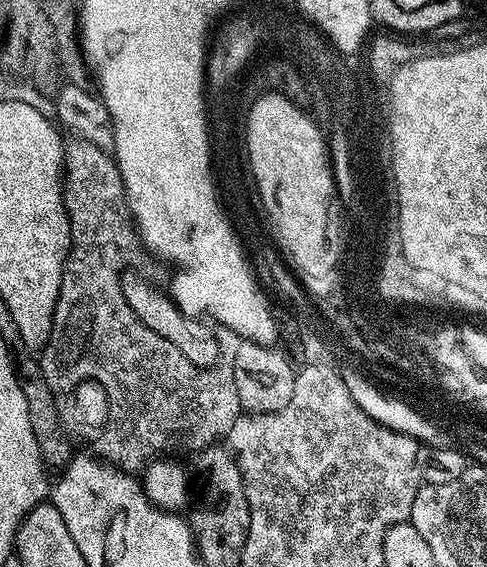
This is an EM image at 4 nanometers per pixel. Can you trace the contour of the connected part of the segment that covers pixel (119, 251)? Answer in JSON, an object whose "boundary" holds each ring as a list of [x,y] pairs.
{"boundary":[[[80,137],[74,138],[73,141],[74,143],[70,147],[68,144],[63,151],[63,202],[69,218],[69,255],[65,259],[65,268],[61,274],[61,288],[53,314],[51,337],[39,352],[39,362],[41,372],[47,383],[47,389],[51,389],[51,393],[55,397],[61,426],[65,428],[66,432],[74,440],[82,439],[85,443],[101,443],[109,435],[109,447],[99,448],[96,458],[120,469],[122,472],[137,473],[146,466],[147,461],[160,456],[157,455],[160,451],[173,450],[196,453],[205,450],[206,447],[214,446],[218,441],[229,436],[231,425],[235,425],[235,421],[243,414],[239,393],[235,389],[235,364],[239,361],[239,336],[233,331],[222,330],[219,335],[221,355],[217,359],[217,364],[214,367],[200,367],[199,365],[191,365],[191,361],[187,361],[187,357],[183,357],[183,353],[179,353],[179,349],[175,349],[175,345],[171,345],[171,341],[163,341],[163,337],[159,337],[159,333],[151,333],[151,329],[147,329],[147,325],[143,325],[143,321],[139,321],[139,317],[135,317],[131,305],[127,305],[127,297],[123,297],[121,276],[127,270],[125,259],[135,258],[137,247],[139,251],[139,236],[135,230],[133,217],[129,213],[129,199],[125,195],[121,170],[117,167],[116,158],[106,148],[106,152],[101,148],[104,146],[98,145],[94,140]]]}

